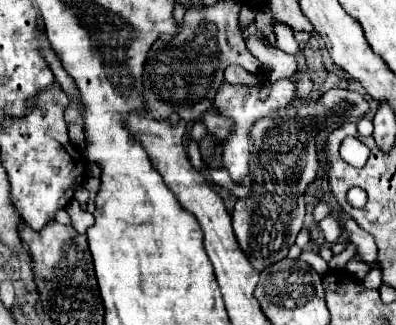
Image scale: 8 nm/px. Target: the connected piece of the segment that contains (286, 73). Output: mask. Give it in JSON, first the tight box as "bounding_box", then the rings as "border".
{"bounding_box":[245,33,297,79],"border":[[[251,33],[245,39],[245,45],[249,49],[249,53],[259,59],[267,69],[269,69],[269,77],[275,79],[283,79],[283,77],[291,77],[297,71],[297,61],[293,55],[287,55],[283,51],[277,51],[277,47],[269,45],[263,41],[261,35]]]}

